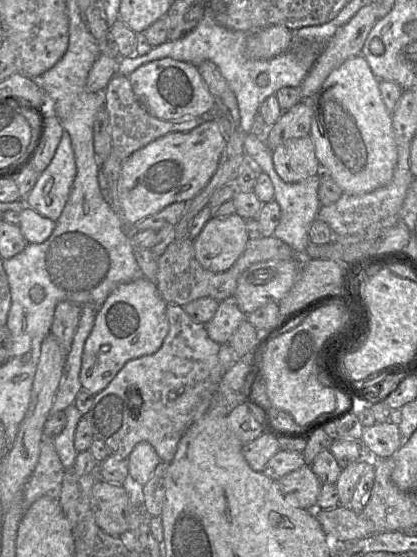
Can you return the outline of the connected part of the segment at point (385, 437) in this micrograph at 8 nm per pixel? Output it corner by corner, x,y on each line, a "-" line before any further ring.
376,423
373,426
363,427
362,441
366,451
375,458
389,458
401,446
399,426
393,423

